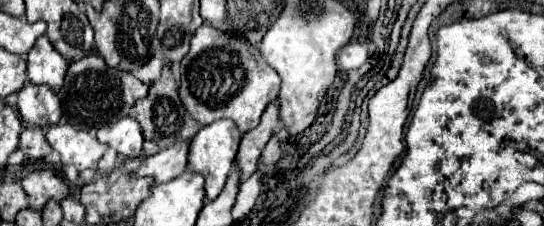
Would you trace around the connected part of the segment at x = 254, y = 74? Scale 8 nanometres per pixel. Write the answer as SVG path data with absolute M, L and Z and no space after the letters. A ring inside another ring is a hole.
M202 24L190 40L190 52L180 62L180 100L186 112L202 126L230 118L244 134L252 130L270 102L278 98L280 76L272 70L246 38L228 38L208 24Z

